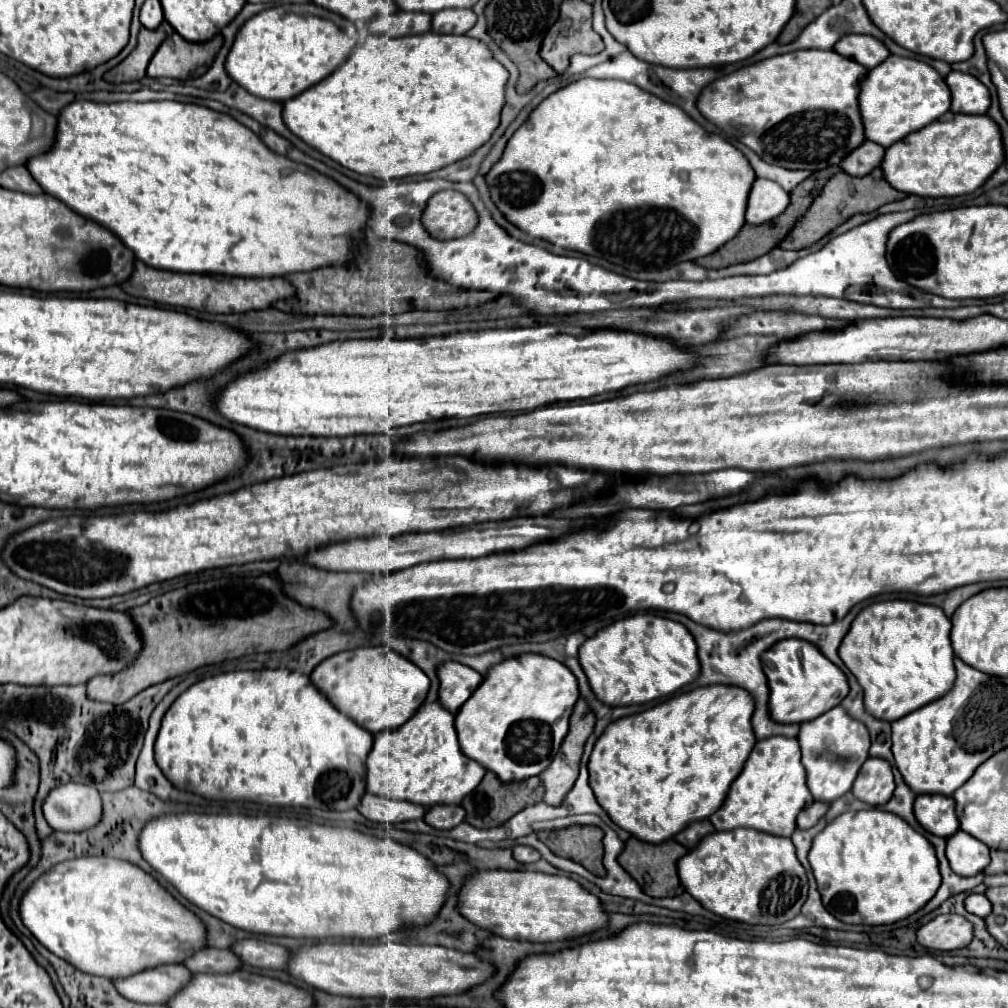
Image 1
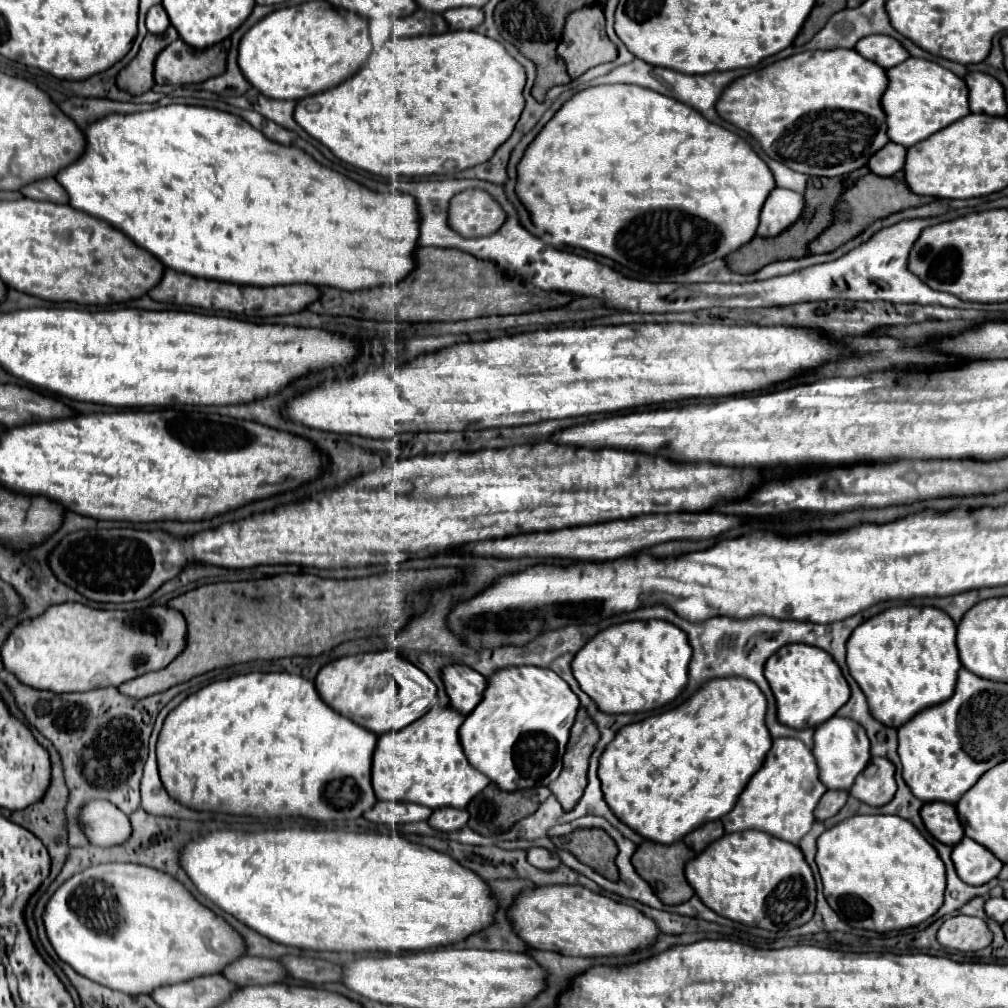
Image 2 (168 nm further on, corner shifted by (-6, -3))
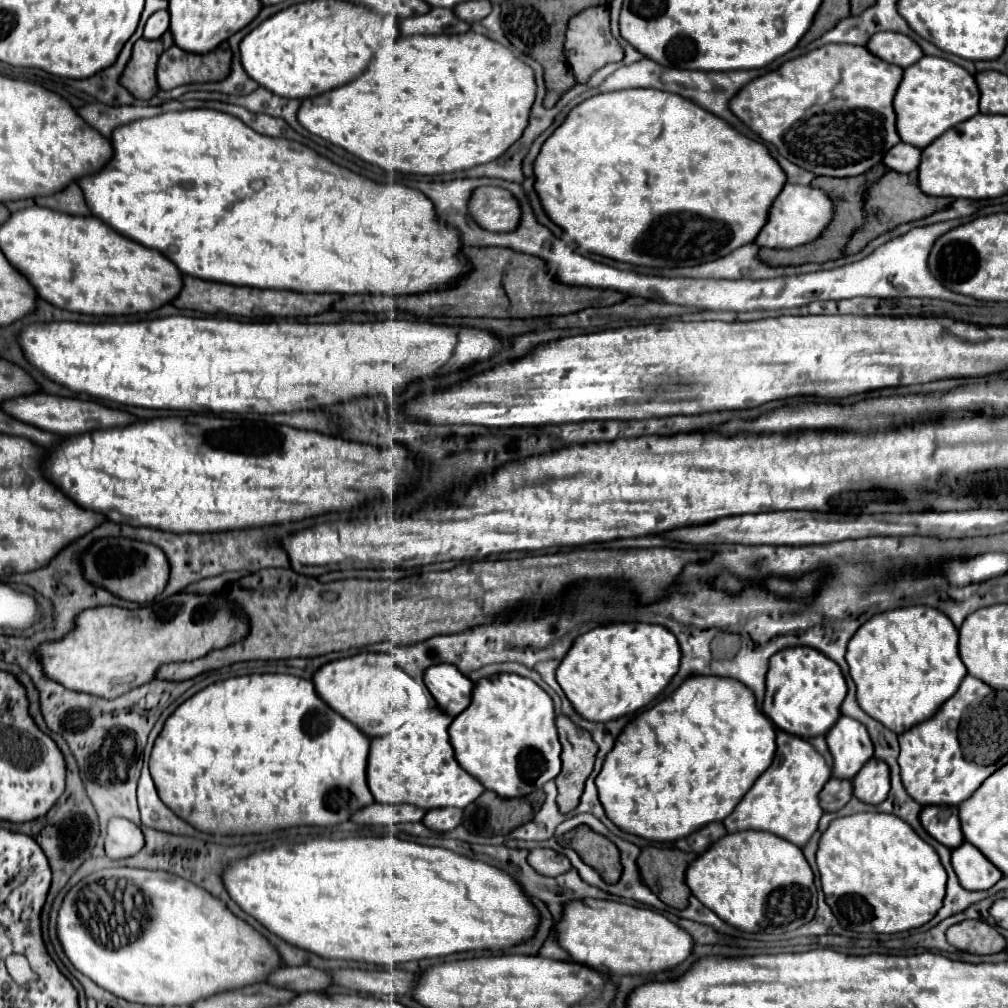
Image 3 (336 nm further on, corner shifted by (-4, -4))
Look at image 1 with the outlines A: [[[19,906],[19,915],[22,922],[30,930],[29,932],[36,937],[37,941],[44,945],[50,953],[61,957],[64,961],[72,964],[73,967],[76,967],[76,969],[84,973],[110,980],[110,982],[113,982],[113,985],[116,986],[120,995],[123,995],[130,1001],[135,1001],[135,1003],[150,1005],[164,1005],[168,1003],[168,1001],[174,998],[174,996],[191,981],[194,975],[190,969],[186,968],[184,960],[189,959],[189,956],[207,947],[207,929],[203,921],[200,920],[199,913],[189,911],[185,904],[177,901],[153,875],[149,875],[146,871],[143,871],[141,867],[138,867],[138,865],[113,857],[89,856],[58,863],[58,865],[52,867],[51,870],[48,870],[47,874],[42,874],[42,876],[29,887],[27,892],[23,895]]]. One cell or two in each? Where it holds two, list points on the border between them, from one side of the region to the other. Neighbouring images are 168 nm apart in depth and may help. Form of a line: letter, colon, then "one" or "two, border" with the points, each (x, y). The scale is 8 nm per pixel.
A: two, border (183, 964), (161, 964), (112, 981)

